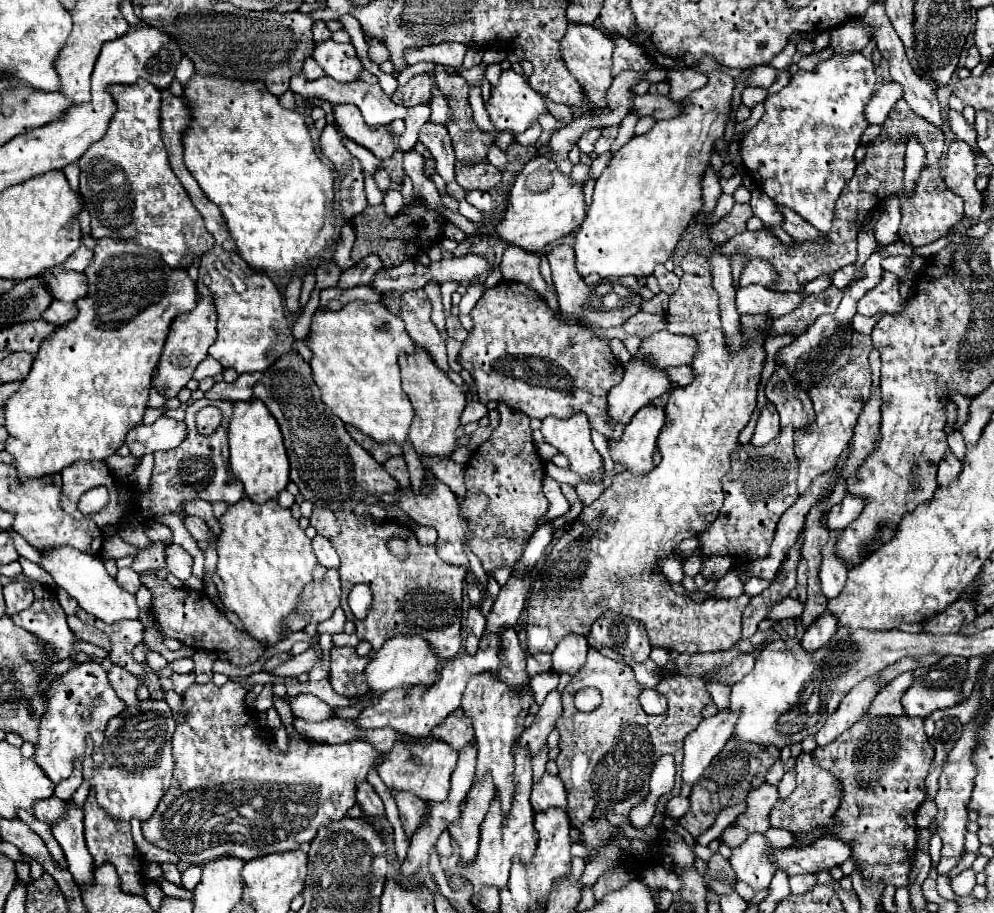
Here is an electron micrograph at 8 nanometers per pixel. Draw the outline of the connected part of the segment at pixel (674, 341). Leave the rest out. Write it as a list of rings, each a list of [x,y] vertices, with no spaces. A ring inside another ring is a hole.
[[[660,330],[656,334],[650,334],[642,338],[640,350],[634,354],[634,358],[646,358],[656,368],[668,368],[668,366],[682,366],[690,364],[694,358],[696,344],[688,336],[676,336],[668,330]]]

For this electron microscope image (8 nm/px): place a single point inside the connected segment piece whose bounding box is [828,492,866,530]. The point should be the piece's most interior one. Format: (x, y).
(840, 516)

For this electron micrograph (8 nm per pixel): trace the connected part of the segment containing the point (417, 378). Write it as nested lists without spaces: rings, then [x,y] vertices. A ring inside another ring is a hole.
[[[416,344],[414,354],[400,354],[402,388],[408,394],[414,408],[414,422],[410,428],[410,442],[420,456],[450,456],[456,444],[456,430],[460,426],[460,414],[466,406],[464,392],[440,370],[424,348]]]

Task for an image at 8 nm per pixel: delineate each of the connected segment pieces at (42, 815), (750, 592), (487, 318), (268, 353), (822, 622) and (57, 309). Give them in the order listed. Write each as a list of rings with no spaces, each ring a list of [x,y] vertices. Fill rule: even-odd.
[[[58,796],[36,800],[32,808],[34,808],[34,816],[46,824],[54,824],[54,820],[64,816],[64,800],[60,800]]]
[[[750,578],[750,580],[744,584],[744,594],[746,594],[746,596],[756,596],[758,592],[766,590],[768,584],[770,584],[768,580],[762,580],[762,578]]]
[[[502,282],[494,288],[488,288],[476,302],[470,316],[474,326],[468,338],[462,342],[458,362],[470,372],[470,376],[476,378],[476,392],[482,404],[492,400],[504,402],[512,410],[538,420],[544,420],[546,416],[566,418],[582,410],[600,434],[606,438],[612,436],[614,426],[606,420],[606,394],[608,388],[622,380],[624,366],[612,354],[608,338],[598,338],[592,330],[562,318],[558,312],[548,308],[538,292],[520,282]]]
[[[204,254],[200,262],[200,276],[198,276],[198,292],[210,294],[216,314],[218,314],[218,338],[210,346],[210,356],[216,358],[222,366],[234,368],[238,374],[244,372],[258,372],[266,370],[278,356],[292,352],[292,332],[288,326],[288,318],[282,306],[282,296],[276,290],[274,282],[264,272],[254,272],[252,268],[244,266],[244,284],[248,286],[242,294],[234,292],[230,278],[220,274],[214,262],[244,262],[232,254]],[[238,366],[238,368],[236,368]]]
[[[830,610],[822,612],[822,616],[818,616],[804,632],[802,636],[802,646],[810,652],[816,652],[818,648],[826,646],[830,642],[830,638],[836,632],[836,624],[838,624],[838,616],[834,616]]]
[[[54,300],[54,302],[50,304],[50,308],[44,312],[42,320],[44,320],[44,322],[50,322],[50,324],[54,324],[54,326],[64,326],[64,324],[68,324],[70,320],[74,320],[76,314],[78,314],[78,308],[76,308],[74,302],[68,304],[68,302],[58,302],[58,300]]]

